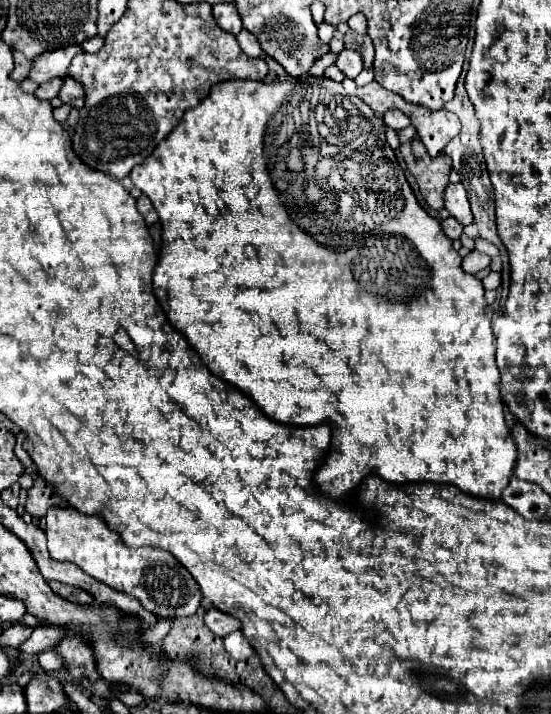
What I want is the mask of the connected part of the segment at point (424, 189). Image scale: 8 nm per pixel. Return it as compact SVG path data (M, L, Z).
M413 139L411 143L401 143L399 151L407 163L407 169L415 177L425 203L435 211L443 209L443 191L449 183L451 171L449 155L441 153L437 157L431 157L419 139Z

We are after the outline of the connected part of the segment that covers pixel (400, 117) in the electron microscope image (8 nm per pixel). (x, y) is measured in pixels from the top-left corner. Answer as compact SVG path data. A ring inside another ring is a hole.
M389 109L389 111L385 111L383 121L385 121L385 125L389 125L389 127L391 127L391 129L395 129L395 131L411 125L411 123L409 123L409 119L405 117L405 113L401 113L401 111L397 111L397 109Z

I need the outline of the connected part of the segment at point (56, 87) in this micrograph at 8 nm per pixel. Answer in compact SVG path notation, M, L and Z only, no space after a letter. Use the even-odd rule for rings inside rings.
M53 79L53 81L49 81L49 83L43 83L43 85L37 87L35 95L37 95L39 99L47 99L47 101L51 101L53 97L59 95L59 91L61 91L61 83L63 83L61 79Z

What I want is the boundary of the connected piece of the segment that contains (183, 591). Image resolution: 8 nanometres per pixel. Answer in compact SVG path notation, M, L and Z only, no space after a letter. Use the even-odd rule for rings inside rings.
M73 507L49 509L47 517L47 547L49 555L57 561L71 561L79 565L87 575L95 577L109 587L129 593L141 601L147 611L153 611L159 619L191 617L199 609L201 591L191 573L167 551L141 547L129 549L123 545L119 535L107 527L107 523L96 515L79 513Z

